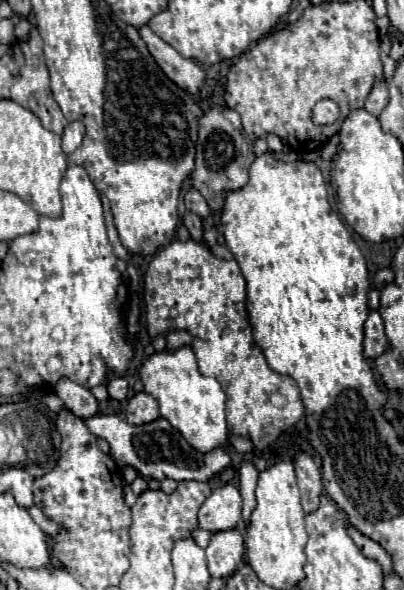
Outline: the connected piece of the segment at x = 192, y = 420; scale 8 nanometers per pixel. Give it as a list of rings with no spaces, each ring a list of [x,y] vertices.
[[[190,346],[180,350],[162,350],[148,356],[140,366],[144,392],[154,396],[160,404],[160,416],[166,418],[198,452],[210,452],[228,442],[226,428],[226,394],[216,378],[200,374],[196,356]]]

